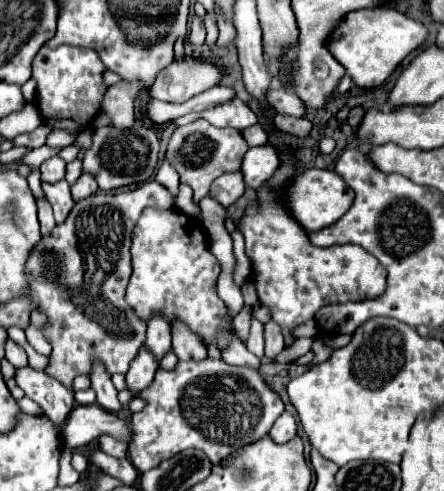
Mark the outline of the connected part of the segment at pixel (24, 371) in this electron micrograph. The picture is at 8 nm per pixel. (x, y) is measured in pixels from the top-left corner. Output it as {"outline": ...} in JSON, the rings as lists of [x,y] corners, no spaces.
{"outline":[[[20,368],[16,370],[16,384],[56,424],[62,424],[74,408],[72,390],[58,384],[58,380],[54,380],[46,372],[38,372],[32,368]]]}

